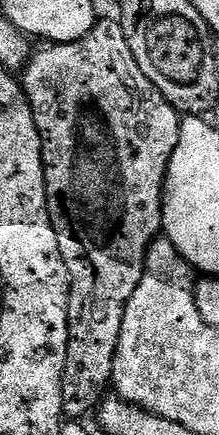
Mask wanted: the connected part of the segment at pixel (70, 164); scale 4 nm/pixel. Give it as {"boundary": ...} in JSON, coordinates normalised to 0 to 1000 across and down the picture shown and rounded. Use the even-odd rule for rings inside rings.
{"boundary":[[[457,44],[443,55],[361,94],[274,99],[201,99],[201,110],[164,108],[142,122],[96,166],[96,191],[123,232],[142,237],[151,271],[169,280],[178,315],[196,329],[196,389],[205,391],[205,428],[215,430],[215,490],[233,503],[242,529],[260,538],[260,556],[279,575],[279,593],[306,614],[324,641],[324,674],[306,706],[306,811],[297,814],[297,851],[279,869],[279,915],[288,952],[306,961],[379,961],[397,945],[429,940],[475,917],[507,883],[516,823],[534,800],[534,777],[553,763],[553,731],[589,685],[607,685],[607,667],[635,655],[653,628],[653,591],[689,568],[689,554],[731,540],[744,520],[744,421],[763,407],[763,384],[790,363],[790,345],[808,345],[817,324],[822,251],[772,237],[680,189],[607,133],[607,115],[571,87],[571,69],[539,44]]]}

